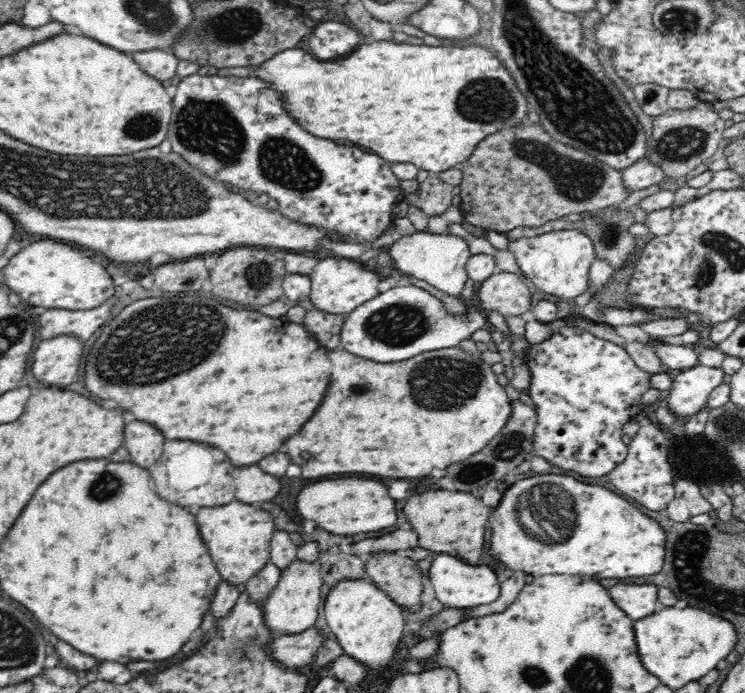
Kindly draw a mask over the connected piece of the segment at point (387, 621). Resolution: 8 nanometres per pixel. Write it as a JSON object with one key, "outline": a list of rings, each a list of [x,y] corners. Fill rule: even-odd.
{"outline":[[[368,578],[342,579],[330,587],[324,603],[324,616],[344,653],[364,663],[367,670],[386,670],[392,662],[396,646],[404,632],[402,608],[387,592]]]}

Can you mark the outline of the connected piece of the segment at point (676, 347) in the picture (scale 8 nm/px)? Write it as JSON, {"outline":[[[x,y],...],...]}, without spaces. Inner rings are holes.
{"outline":[[[644,339],[647,341],[660,360],[669,366],[671,373],[683,371],[699,364],[698,350],[691,345],[682,345],[680,343],[672,343],[669,339]]]}

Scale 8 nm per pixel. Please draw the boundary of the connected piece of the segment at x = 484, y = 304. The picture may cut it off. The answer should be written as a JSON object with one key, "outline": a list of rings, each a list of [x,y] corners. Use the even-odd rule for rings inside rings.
{"outline":[[[500,270],[481,284],[478,298],[482,309],[493,310],[505,318],[532,310],[532,295],[517,274]]]}

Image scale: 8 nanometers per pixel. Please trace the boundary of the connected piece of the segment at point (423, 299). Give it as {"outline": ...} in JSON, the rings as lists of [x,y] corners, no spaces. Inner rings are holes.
{"outline":[[[409,283],[398,284],[372,300],[357,306],[345,318],[340,340],[342,349],[376,362],[398,362],[418,354],[459,347],[462,340],[486,328],[487,318],[481,311],[472,308],[464,316],[448,312],[441,302],[430,292]]]}

